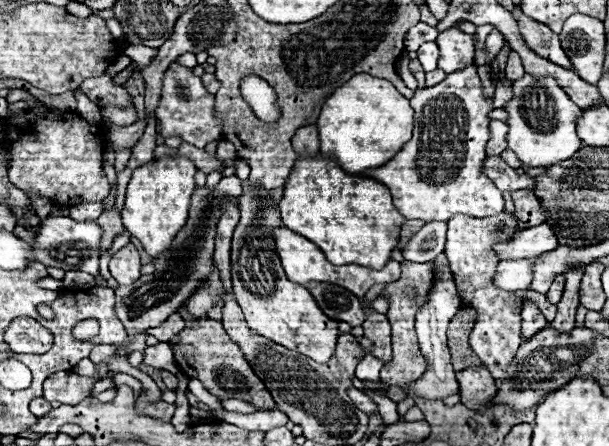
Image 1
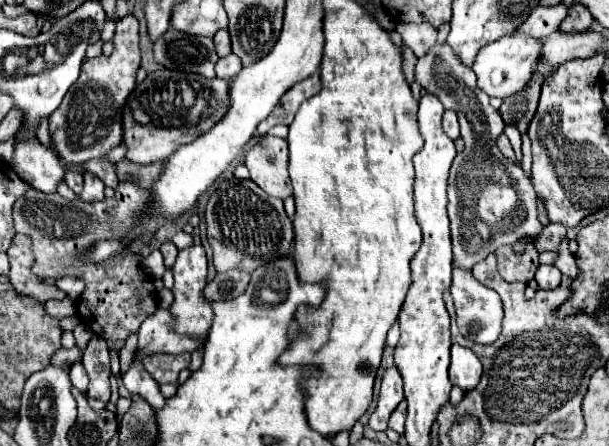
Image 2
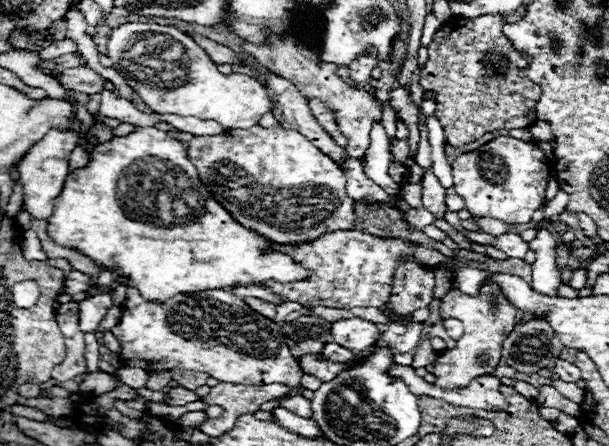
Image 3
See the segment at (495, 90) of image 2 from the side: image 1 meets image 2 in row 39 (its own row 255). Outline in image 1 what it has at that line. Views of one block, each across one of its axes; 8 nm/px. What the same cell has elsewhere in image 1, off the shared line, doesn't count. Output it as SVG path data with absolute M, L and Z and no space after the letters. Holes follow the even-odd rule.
M548 222L540 226L532 226L526 230L518 230L516 236L512 236L512 242L496 246L496 252L502 260L512 258L532 258L536 254L544 254L558 248L558 238Z

